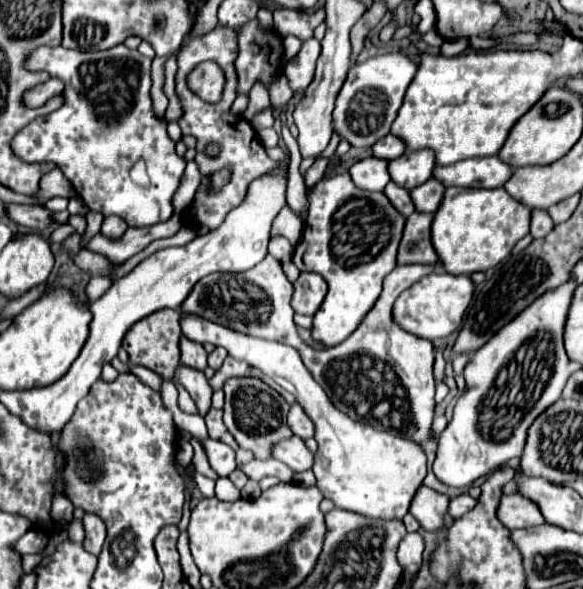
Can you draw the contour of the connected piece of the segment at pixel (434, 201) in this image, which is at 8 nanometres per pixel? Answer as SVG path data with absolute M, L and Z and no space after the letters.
M430 178L428 182L410 190L410 198L414 202L416 212L424 212L424 214L426 212L434 214L442 202L442 196L444 196L444 186L436 182L436 178Z

